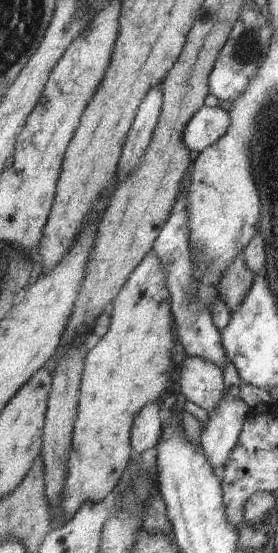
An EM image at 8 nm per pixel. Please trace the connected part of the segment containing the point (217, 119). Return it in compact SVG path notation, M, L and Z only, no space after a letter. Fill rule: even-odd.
M204 104L189 118L185 124L183 145L193 155L203 151L227 131L229 115L224 106L208 107Z

